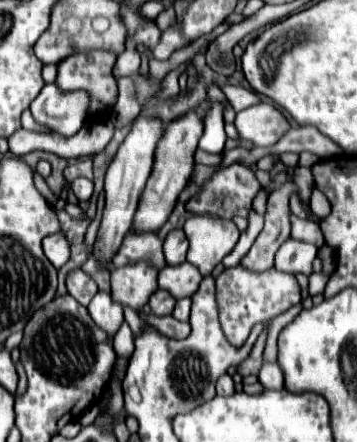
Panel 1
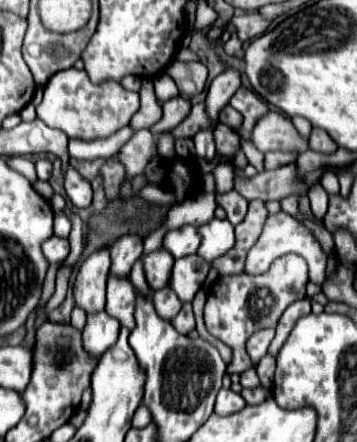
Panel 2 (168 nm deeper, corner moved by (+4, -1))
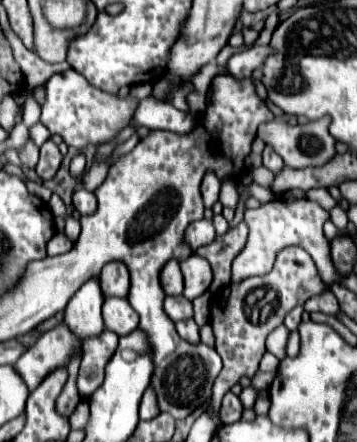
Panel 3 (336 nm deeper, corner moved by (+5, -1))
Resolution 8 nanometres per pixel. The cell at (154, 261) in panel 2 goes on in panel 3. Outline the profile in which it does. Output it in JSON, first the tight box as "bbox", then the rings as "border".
{"bbox":[161,260,183,296],"border":[[[171,260],[165,264],[163,272],[161,272],[161,284],[165,294],[169,296],[181,296],[183,294],[183,278],[181,278],[181,270],[177,260]]]}

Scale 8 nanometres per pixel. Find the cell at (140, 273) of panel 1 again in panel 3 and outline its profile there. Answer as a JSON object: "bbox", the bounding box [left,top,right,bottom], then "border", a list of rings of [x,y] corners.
{"bbox":[103,298,139,336],"border":[[[107,298],[103,302],[103,320],[105,328],[115,332],[117,336],[131,334],[139,324],[137,312],[123,298]]]}

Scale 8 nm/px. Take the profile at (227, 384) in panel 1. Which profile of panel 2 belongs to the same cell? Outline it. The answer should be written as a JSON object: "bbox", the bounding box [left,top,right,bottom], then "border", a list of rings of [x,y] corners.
{"bbox":[216,388,246,416],"border":[[[222,388],[220,392],[218,392],[218,398],[216,398],[216,414],[220,414],[220,416],[228,416],[228,414],[232,414],[232,412],[238,412],[238,410],[242,410],[246,406],[246,402],[244,402],[244,398],[240,396],[240,394],[236,394],[236,392],[232,392],[230,388]]]}

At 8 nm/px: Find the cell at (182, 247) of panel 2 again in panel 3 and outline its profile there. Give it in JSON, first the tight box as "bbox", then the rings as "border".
{"bbox":[185,218,215,250],"border":[[[203,218],[199,222],[193,222],[185,232],[185,242],[191,244],[193,250],[213,242],[213,238],[215,238],[215,228],[213,228],[213,222],[207,220],[207,218]]]}

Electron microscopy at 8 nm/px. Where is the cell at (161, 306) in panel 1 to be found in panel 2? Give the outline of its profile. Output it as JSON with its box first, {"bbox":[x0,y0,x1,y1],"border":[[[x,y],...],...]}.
{"bbox":[152,288,182,320],"border":[[[162,288],[162,290],[156,290],[152,294],[152,302],[154,302],[154,308],[156,308],[156,314],[164,320],[170,320],[174,318],[174,314],[178,314],[178,310],[182,308],[182,302],[178,300],[178,296],[174,294],[174,290],[170,288]]]}

